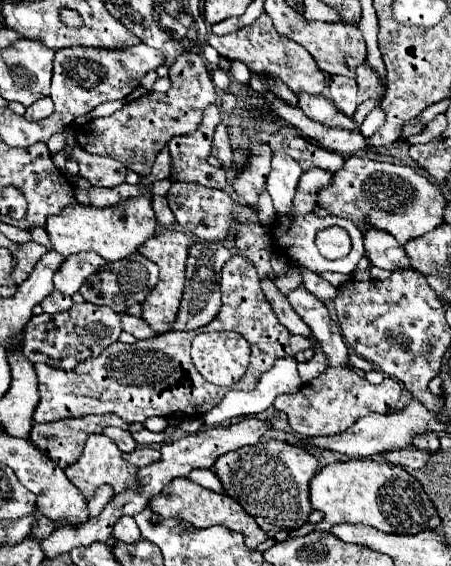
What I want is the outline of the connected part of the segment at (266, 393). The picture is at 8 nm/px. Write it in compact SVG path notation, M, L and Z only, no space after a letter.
M293 356L279 358L279 360L259 378L259 382L257 382L257 386L253 388L253 392L243 394L243 392L239 392L239 390L229 390L229 392L225 394L225 398L223 398L211 412L207 412L207 414L203 416L203 422L205 422L207 426L213 426L213 424L219 424L219 422L229 420L229 418L235 418L235 416L261 414L261 412L265 412L265 410L273 404L273 400L275 400L277 396L281 396L281 394L293 394L293 392L297 392L299 388L301 388L301 378L299 378L299 374L297 374L297 362L295 362L295 358L293 358Z

